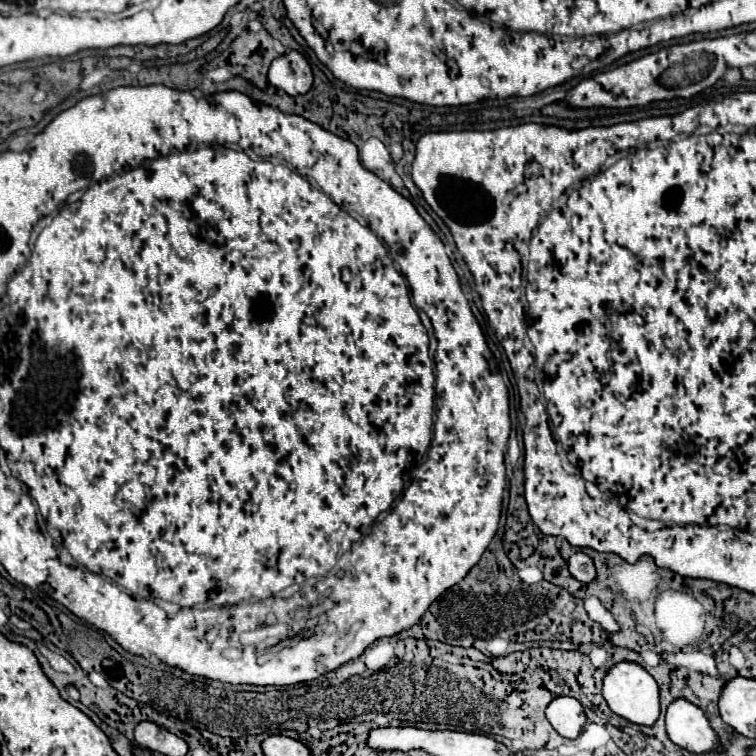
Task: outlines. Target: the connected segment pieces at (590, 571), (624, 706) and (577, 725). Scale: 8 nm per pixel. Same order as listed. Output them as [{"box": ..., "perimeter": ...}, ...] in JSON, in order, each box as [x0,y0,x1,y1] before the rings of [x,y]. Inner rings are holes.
[{"box":[568,551,596,583],"perimeter":[[[576,551],[570,559],[568,559],[568,571],[574,579],[578,579],[580,583],[590,583],[596,579],[596,569],[594,569],[594,563],[592,559],[582,553],[582,551]]]},{"box":[604,663,660,727],"perimeter":[[[616,663],[604,677],[604,699],[608,707],[630,723],[652,727],[660,715],[660,699],[658,699],[658,685],[650,673],[646,673],[636,663]]]},{"box":[546,697,586,739],"perimeter":[[[572,697],[554,699],[546,709],[546,717],[548,717],[550,725],[562,737],[570,737],[570,739],[576,739],[582,733],[582,727],[586,723],[582,705]]]}]

